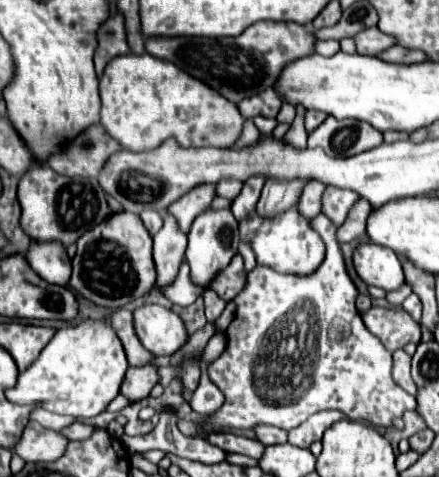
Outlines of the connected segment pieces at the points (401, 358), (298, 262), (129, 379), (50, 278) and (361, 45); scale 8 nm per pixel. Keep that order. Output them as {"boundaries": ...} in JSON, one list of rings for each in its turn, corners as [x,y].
{"boundaries":[[[[396,350],[394,352],[394,380],[408,392],[408,394],[416,394],[416,386],[412,382],[410,376],[410,356],[404,350]]],[[[294,206],[284,214],[268,220],[254,212],[250,220],[240,224],[240,238],[250,242],[258,264],[270,266],[282,274],[312,274],[322,264],[326,252],[322,238],[308,226],[308,220],[302,218]]],[[[142,366],[142,368],[128,368],[126,378],[120,386],[120,394],[124,398],[130,400],[130,404],[140,402],[144,398],[148,398],[150,390],[154,388],[154,384],[158,382],[158,374],[156,374],[156,366]]],[[[30,242],[26,252],[32,270],[50,284],[68,284],[72,266],[66,248],[60,242]]],[[[370,28],[370,30],[362,30],[354,36],[356,40],[356,46],[358,46],[358,52],[360,54],[370,54],[370,56],[378,56],[382,54],[384,50],[392,48],[396,42],[394,36],[388,36],[384,32],[380,32],[378,28]]]]}

